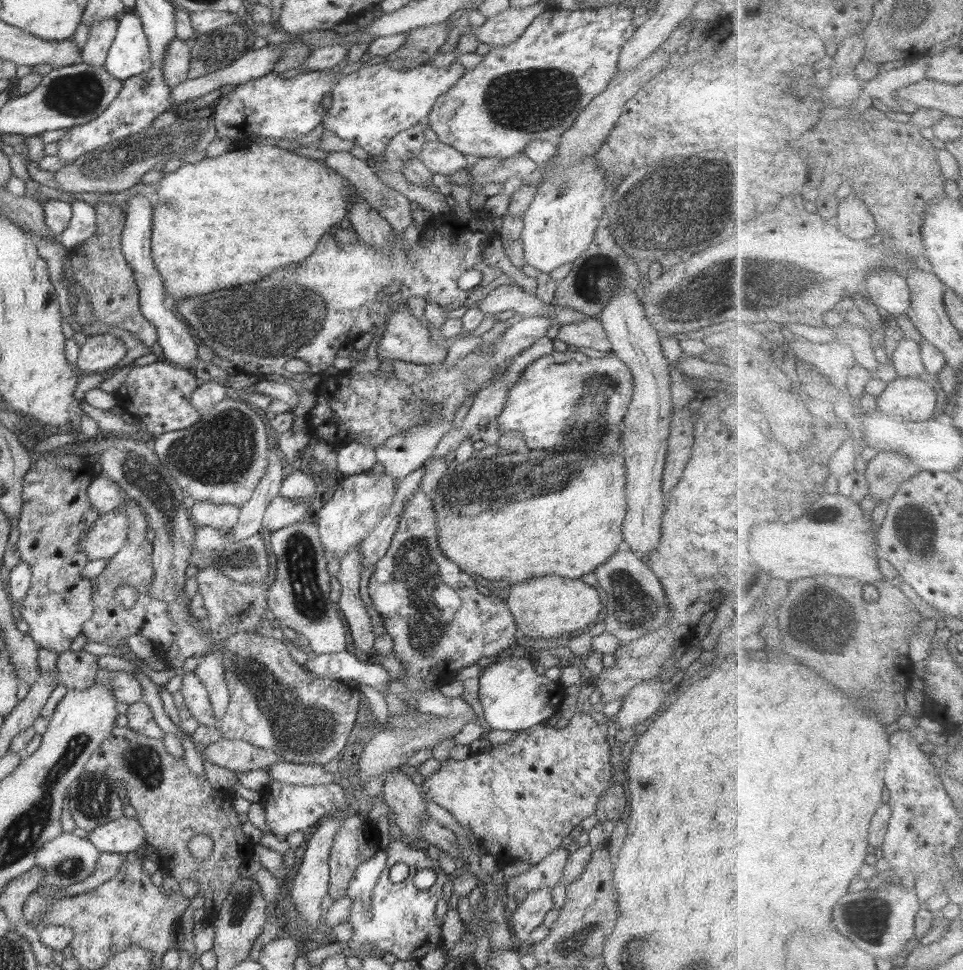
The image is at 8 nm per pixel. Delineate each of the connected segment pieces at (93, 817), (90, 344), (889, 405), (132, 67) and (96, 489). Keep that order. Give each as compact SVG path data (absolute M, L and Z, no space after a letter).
M86 772L78 776L78 779L68 788L68 810L76 822L76 827L88 833L102 824L123 816L122 798L119 796L121 785L110 779L104 772Z
M109 333L88 337L80 348L75 368L81 375L102 372L118 367L126 360L128 349L122 339Z
M897 377L880 395L880 408L896 412L912 422L934 419L938 410L938 392L931 382L920 377Z
M127 10L117 21L117 33L103 66L115 79L125 81L146 72L153 64L140 18Z
M97 475L87 488L91 507L100 515L114 511L122 502L119 488L119 484L107 475Z

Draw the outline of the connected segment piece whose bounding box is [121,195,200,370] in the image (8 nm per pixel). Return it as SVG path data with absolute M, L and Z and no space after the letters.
M134 195L125 204L128 205L125 212L125 225L121 234L121 251L134 273L134 280L136 280L137 287L139 288L140 311L144 318L150 320L150 323L156 327L156 335L158 335L157 351L161 359L176 367L192 370L193 364L197 361L197 356L200 355L198 353L199 343L185 320L175 311L170 310L166 304L163 278L153 261L151 251L153 201L150 200L149 196Z

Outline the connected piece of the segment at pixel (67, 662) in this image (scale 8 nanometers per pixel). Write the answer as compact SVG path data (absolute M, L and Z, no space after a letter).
M84 649L65 650L56 660L57 682L67 690L86 690L95 683L98 656Z

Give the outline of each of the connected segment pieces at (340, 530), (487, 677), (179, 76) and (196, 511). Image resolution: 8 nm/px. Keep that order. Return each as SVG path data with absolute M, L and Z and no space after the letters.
M386 471L350 475L337 481L332 498L318 512L312 512L312 518L319 530L319 539L329 559L346 556L346 553L359 546L371 529L387 515L399 481Z
M517 653L482 669L479 675L478 698L484 708L484 718L495 730L524 731L547 722L559 710L566 697L565 687L535 669L533 654Z
M177 36L170 40L161 66L168 86L173 89L181 82L188 80L190 61L191 47L188 42Z
M195 501L189 508L192 522L197 526L211 526L217 529L232 530L238 522L241 510L239 506L212 504L208 501Z

